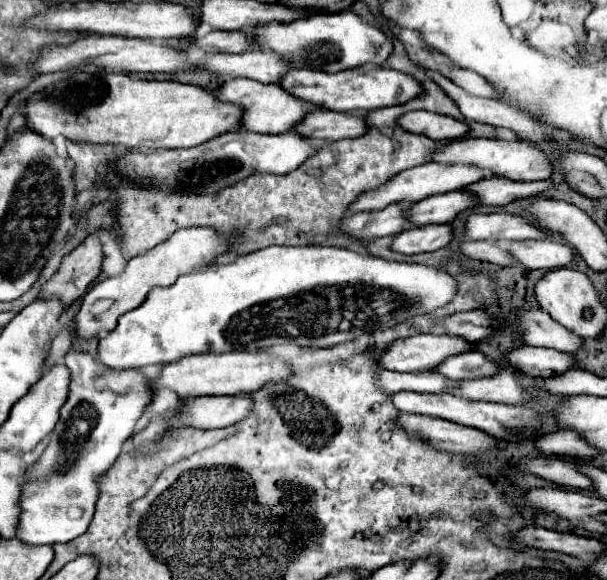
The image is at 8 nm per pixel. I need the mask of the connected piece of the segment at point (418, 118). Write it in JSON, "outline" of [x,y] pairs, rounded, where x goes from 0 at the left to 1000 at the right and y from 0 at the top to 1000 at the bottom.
{"outline":[[[677,191],[654,209],[667,226],[703,233],[713,243],[746,243],[763,240],[773,229],[773,216],[766,209],[753,209],[746,202],[707,195],[707,191]]]}

